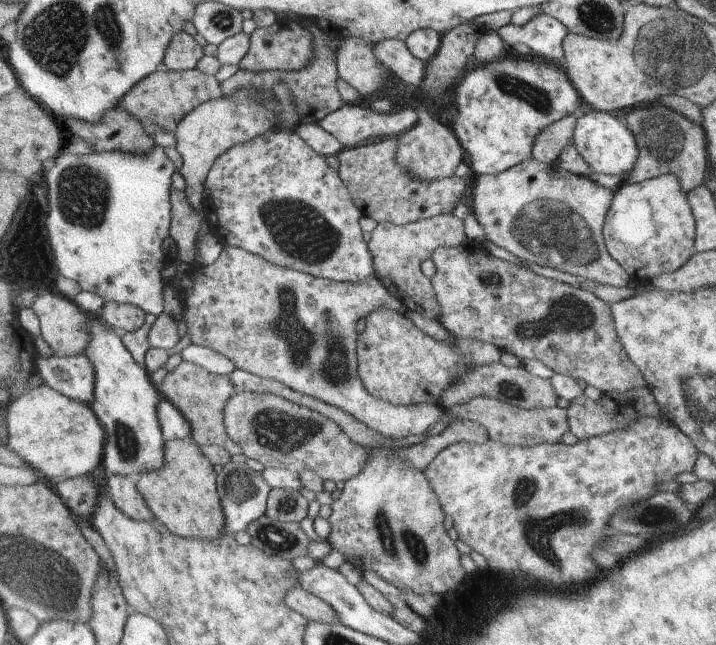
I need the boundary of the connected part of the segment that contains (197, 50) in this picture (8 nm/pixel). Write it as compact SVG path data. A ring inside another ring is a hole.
M179 33L172 39L163 67L176 71L197 69L204 56L205 50L197 44L197 40L191 34Z

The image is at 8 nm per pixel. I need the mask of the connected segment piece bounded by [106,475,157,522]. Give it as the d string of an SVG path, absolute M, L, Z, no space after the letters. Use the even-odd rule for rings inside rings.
M111 475L107 478L107 492L113 502L129 518L147 522L157 520L155 513L147 504L146 498L138 489L137 479L129 476Z

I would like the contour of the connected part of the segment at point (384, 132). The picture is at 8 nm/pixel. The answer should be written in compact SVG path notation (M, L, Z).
M344 103L339 110L329 113L319 122L323 128L333 133L347 149L356 147L357 144L364 145L365 142L369 142L371 138L377 138L377 136L383 139L399 136L404 131L413 128L417 123L417 112L411 106L403 106L400 111L385 114L377 112L371 106L363 108L363 106L358 106L357 103Z

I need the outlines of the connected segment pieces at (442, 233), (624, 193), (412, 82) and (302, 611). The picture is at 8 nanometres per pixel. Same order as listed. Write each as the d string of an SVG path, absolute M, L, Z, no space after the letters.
M445 213L428 219L396 225L378 223L371 231L369 247L374 256L378 277L393 294L400 298L407 310L420 312L432 319L440 320L441 304L432 279L421 272L421 264L431 259L443 247L456 247L467 240L463 220L453 213Z
M666 174L654 179L647 179L638 183L629 183L625 181L621 188L614 196L614 204L608 214L606 225L604 226L604 238L606 240L607 250L610 255L628 272L630 280L633 284L646 285L655 277L663 273L672 273L683 267L695 254L695 215L689 202L689 191L683 188L681 179L676 174Z
M395 39L377 41L372 44L375 56L395 74L403 86L420 88L426 76L427 63L418 59L407 46L406 42Z
M294 587L286 596L286 603L300 615L306 616L309 621L323 624L340 624L340 614L322 598L315 596L303 587Z

